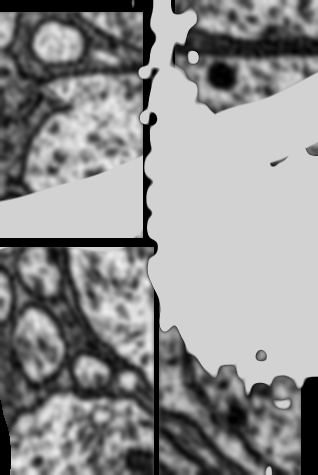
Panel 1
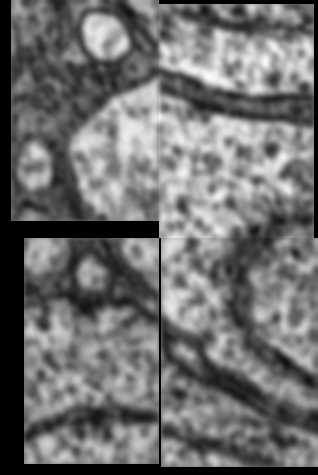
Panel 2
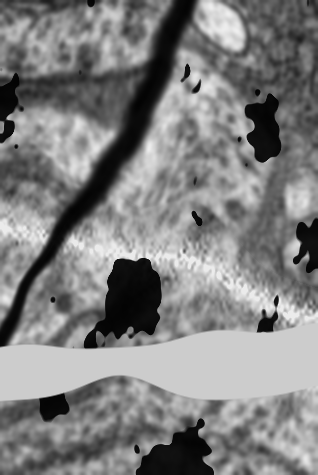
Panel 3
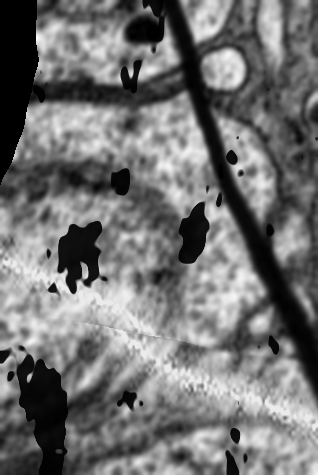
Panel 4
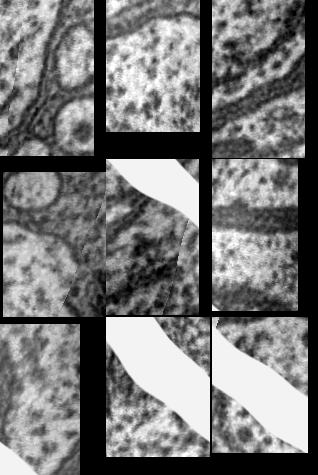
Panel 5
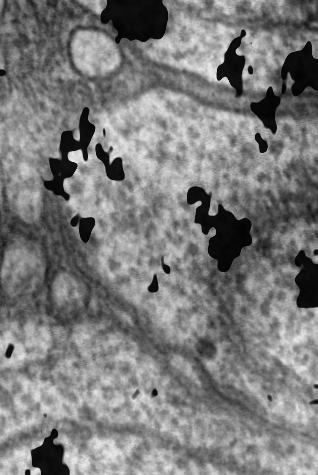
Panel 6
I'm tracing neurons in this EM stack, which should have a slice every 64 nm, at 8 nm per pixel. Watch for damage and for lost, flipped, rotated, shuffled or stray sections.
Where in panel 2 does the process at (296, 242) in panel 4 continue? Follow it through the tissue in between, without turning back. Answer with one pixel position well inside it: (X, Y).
(35, 165)

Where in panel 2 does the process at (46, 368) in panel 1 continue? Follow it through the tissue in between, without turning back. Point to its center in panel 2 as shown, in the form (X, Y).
(48, 250)

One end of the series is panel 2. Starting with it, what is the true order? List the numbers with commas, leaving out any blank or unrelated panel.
2, 6, 3, 5, 4, 1

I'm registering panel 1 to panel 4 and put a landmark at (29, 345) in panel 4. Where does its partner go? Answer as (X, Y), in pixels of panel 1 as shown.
(289, 416)

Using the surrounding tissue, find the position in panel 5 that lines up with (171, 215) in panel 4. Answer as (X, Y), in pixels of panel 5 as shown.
(18, 339)

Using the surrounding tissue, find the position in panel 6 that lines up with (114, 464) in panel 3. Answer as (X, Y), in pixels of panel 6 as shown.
(163, 472)

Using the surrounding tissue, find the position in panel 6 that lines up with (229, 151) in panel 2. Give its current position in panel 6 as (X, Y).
(234, 148)

